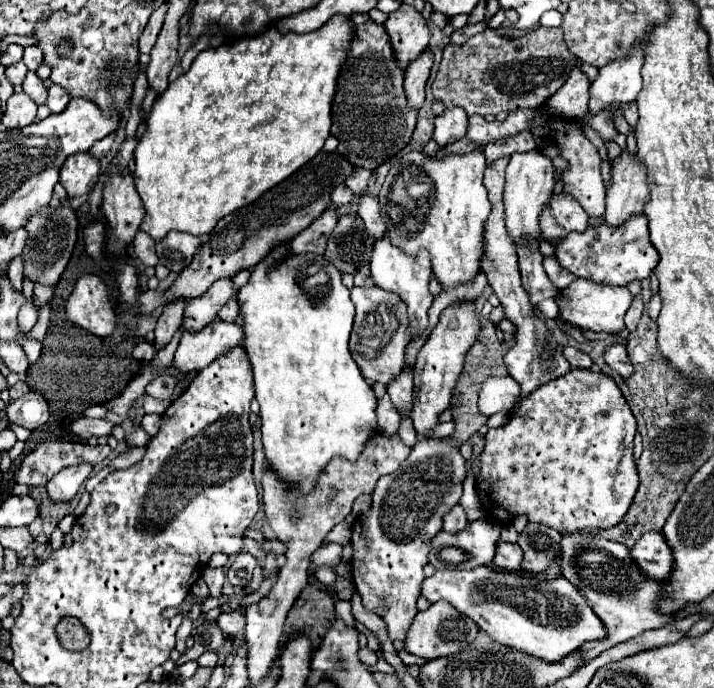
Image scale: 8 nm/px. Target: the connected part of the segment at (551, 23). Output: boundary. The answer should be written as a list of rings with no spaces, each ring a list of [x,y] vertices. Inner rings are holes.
[[[549,10],[540,18],[540,24],[546,27],[557,27],[562,23],[562,14],[557,10]]]

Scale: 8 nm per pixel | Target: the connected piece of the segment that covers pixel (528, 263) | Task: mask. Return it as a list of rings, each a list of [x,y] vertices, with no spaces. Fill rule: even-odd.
[[[520,245],[518,247],[518,265],[522,273],[522,287],[528,291],[532,307],[536,307],[544,299],[552,299],[558,289],[550,283],[546,271],[542,271],[542,253],[536,245]]]

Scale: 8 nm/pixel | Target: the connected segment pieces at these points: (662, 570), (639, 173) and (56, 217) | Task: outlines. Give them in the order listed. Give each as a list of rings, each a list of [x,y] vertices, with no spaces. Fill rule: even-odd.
[[[656,531],[644,533],[642,539],[630,549],[630,555],[642,573],[652,579],[668,579],[674,569],[674,553],[670,551],[666,537]]]
[[[624,149],[612,167],[612,185],[606,191],[604,223],[610,227],[620,227],[630,217],[642,215],[648,201],[646,171],[640,161]]]
[[[42,207],[38,213],[34,213],[28,219],[26,229],[30,233],[30,239],[24,247],[24,261],[26,261],[24,275],[28,275],[30,279],[34,279],[38,283],[44,283],[44,285],[56,283],[60,279],[60,275],[72,255],[76,239],[78,239],[78,221],[76,221],[74,211],[68,207],[58,207],[58,209]]]

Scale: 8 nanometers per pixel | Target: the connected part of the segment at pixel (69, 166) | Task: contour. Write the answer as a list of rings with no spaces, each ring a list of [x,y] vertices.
[[[76,153],[60,169],[60,183],[68,197],[88,195],[100,177],[100,161],[88,153]]]

